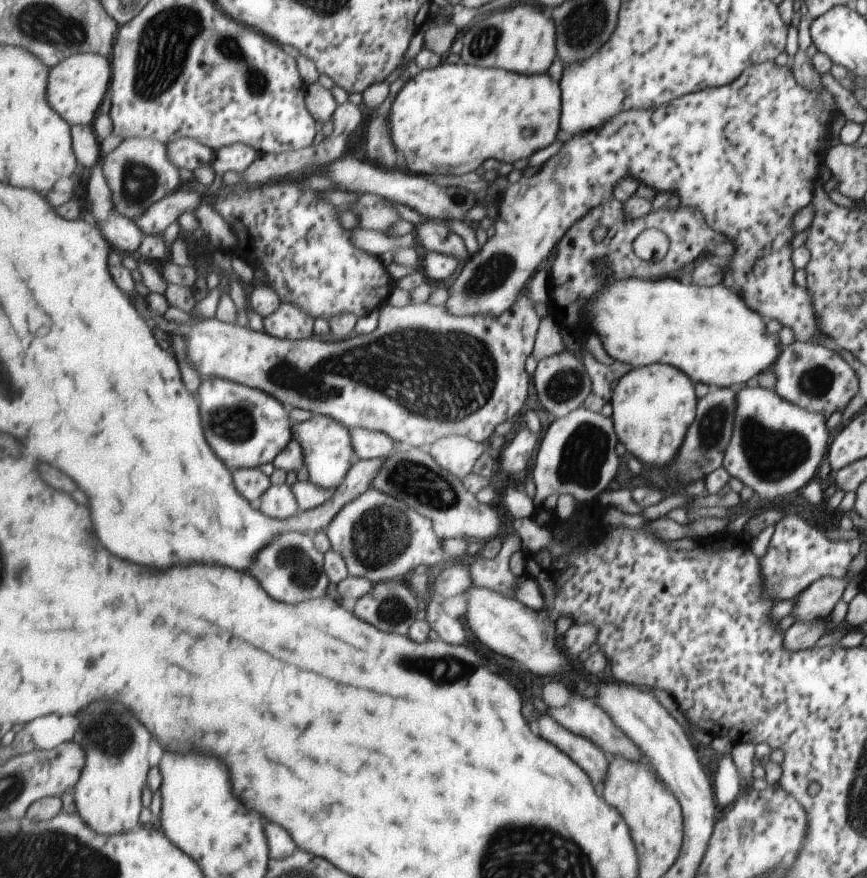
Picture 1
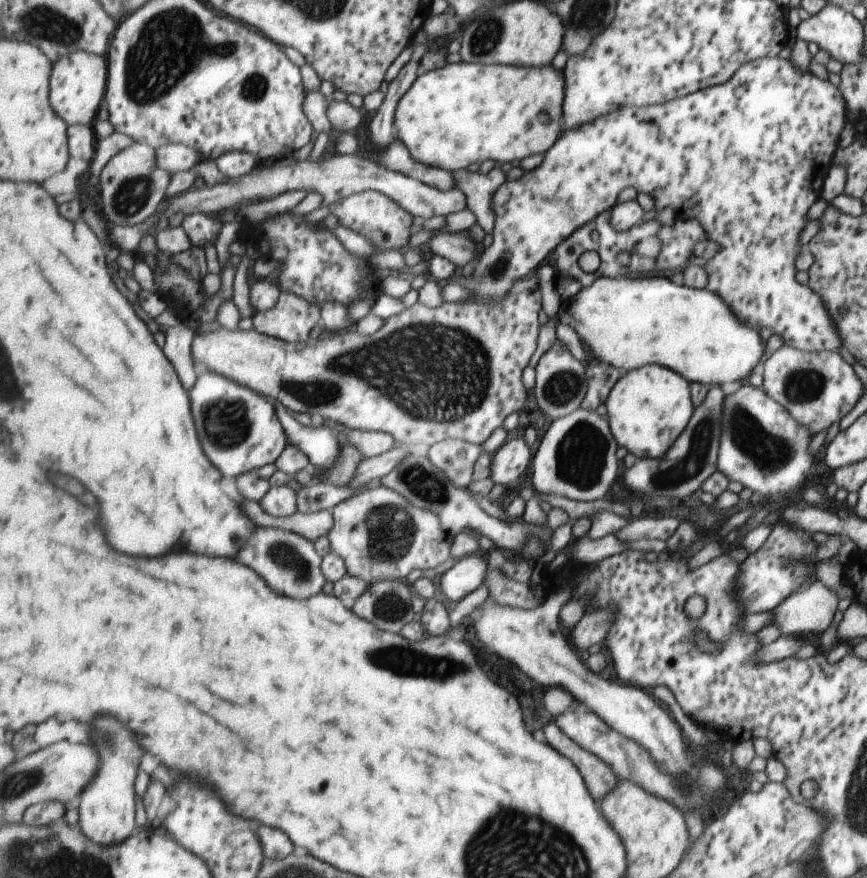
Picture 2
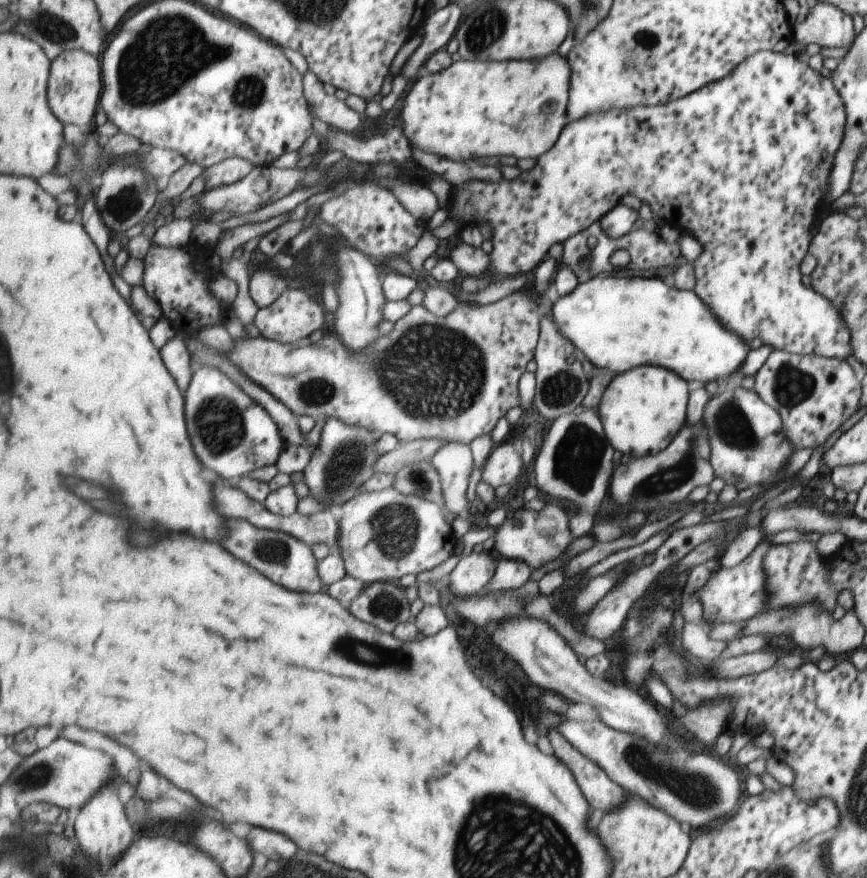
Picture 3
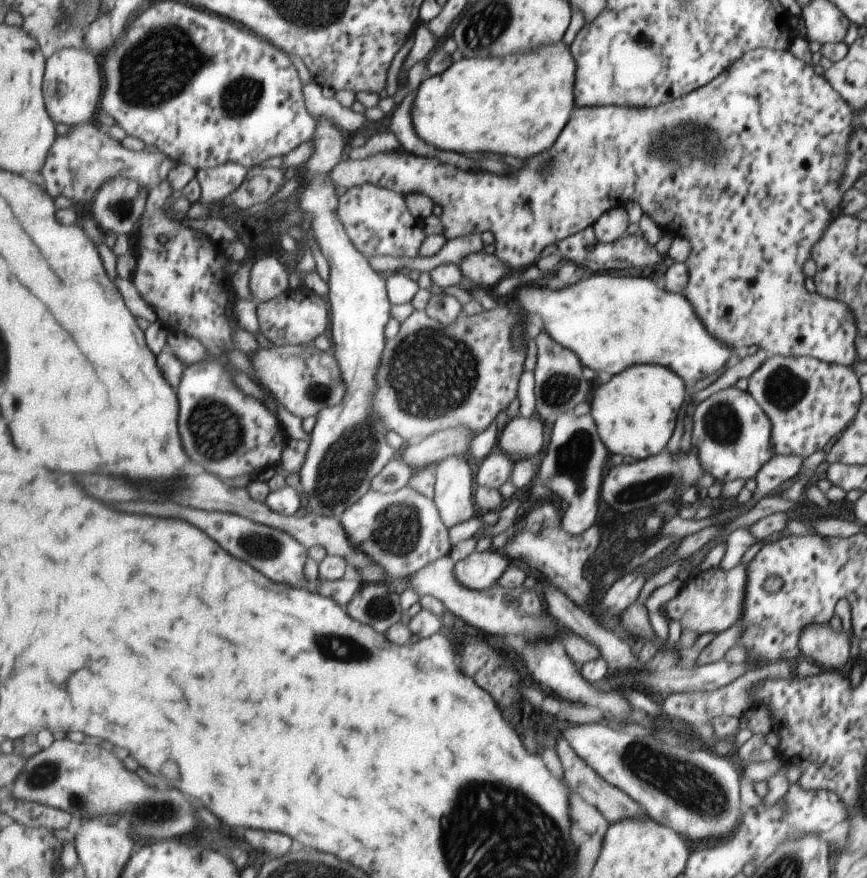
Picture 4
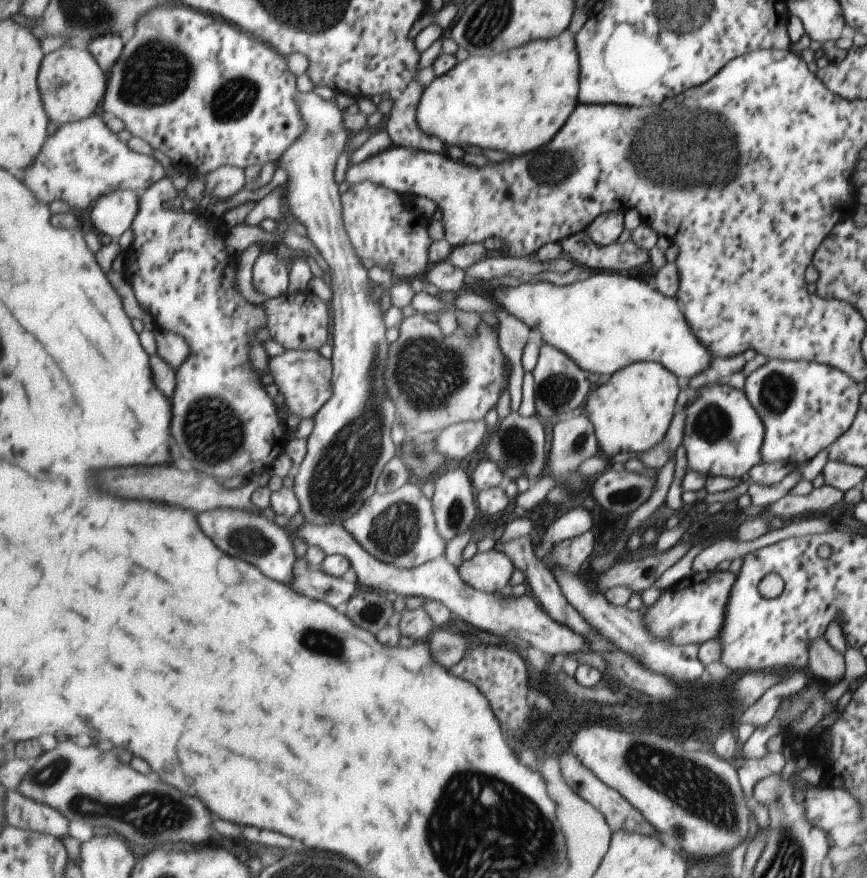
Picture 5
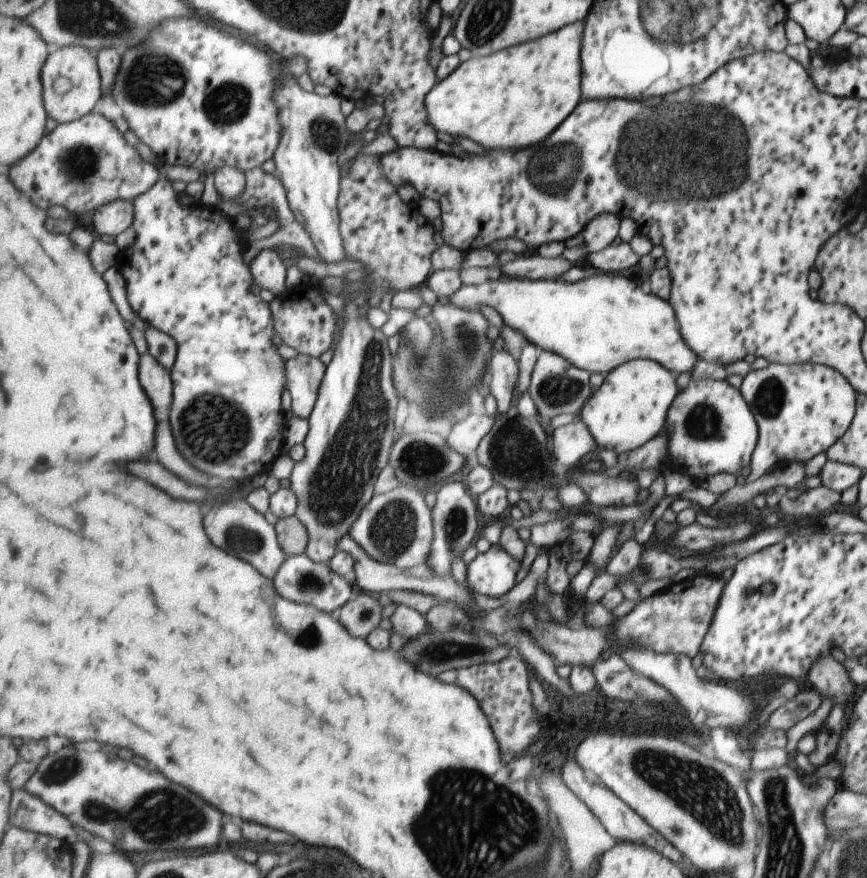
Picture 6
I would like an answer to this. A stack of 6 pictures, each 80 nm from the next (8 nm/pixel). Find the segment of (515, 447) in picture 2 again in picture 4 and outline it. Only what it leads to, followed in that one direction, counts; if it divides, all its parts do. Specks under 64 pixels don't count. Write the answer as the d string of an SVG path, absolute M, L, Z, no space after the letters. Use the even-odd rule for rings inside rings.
M495 448L480 464L477 473L479 487L500 489L511 476L515 461L501 449Z

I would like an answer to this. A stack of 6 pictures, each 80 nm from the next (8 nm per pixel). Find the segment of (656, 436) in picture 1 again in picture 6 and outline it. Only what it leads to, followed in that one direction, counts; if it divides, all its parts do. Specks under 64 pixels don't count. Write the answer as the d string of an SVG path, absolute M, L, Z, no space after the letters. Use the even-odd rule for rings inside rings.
M631 359L607 373L601 385L589 396L585 406L581 408L579 417L598 448L613 450L618 455L621 452L639 448L647 440L651 440L659 430L662 430L663 421L666 422L667 408L677 394L675 380L669 374L668 369L654 360Z

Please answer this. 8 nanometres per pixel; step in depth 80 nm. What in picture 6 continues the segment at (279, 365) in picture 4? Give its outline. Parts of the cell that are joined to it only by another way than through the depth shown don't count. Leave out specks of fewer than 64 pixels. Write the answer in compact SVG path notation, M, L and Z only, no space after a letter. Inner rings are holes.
M299 355L286 362L287 389L294 416L308 419L313 412L328 367L318 358Z

